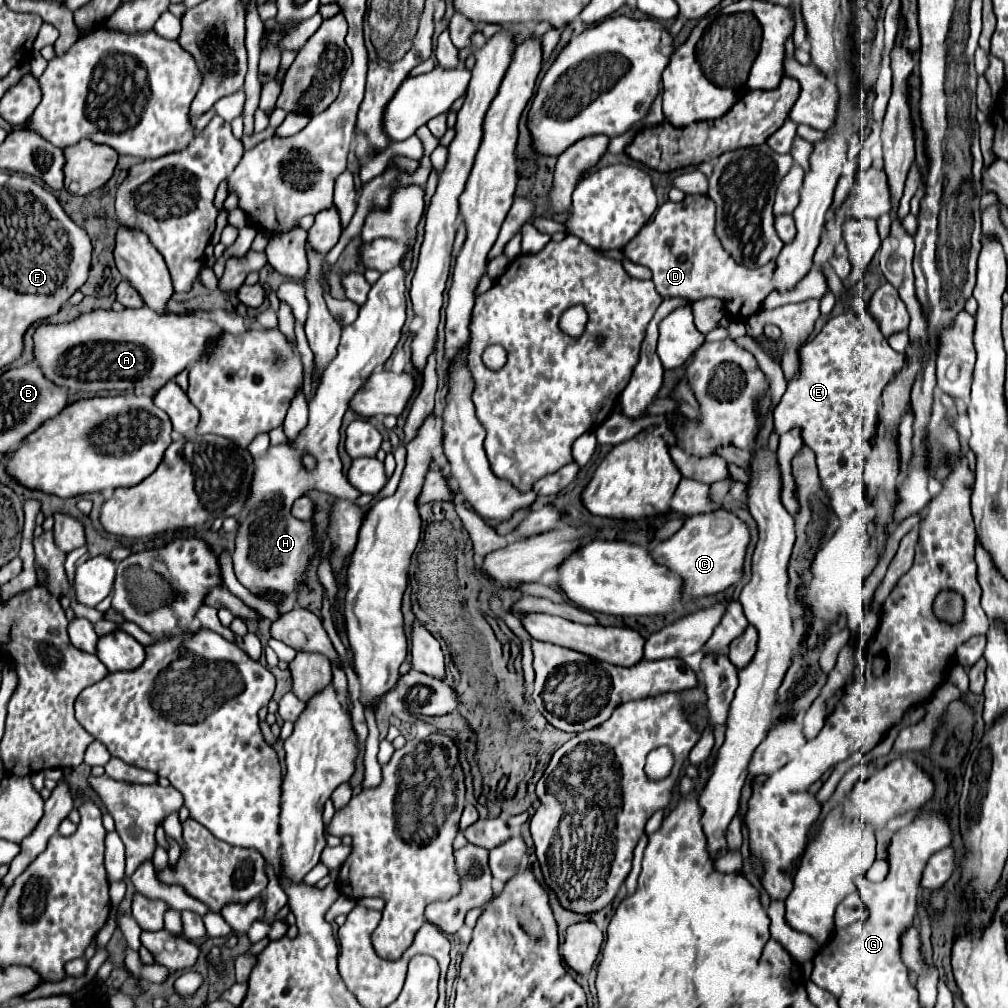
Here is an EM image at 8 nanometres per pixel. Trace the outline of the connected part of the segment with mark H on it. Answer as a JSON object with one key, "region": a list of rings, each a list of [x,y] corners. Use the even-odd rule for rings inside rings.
{"region":[[[401,259],[401,263],[397,267],[391,267],[389,271],[385,271],[371,285],[369,299],[359,309],[357,321],[347,325],[347,327],[343,327],[337,355],[329,363],[329,367],[325,369],[315,397],[309,401],[309,423],[305,425],[305,429],[295,439],[291,439],[289,443],[281,443],[281,445],[269,447],[265,457],[253,459],[253,465],[255,465],[255,471],[253,471],[253,495],[249,497],[249,503],[245,503],[245,513],[239,511],[235,515],[239,527],[237,527],[235,553],[233,553],[235,577],[253,595],[259,595],[259,597],[281,597],[283,599],[283,597],[295,593],[299,589],[299,585],[305,581],[305,573],[307,573],[307,567],[309,567],[311,559],[319,551],[317,537],[315,537],[315,527],[309,521],[297,521],[293,517],[293,513],[291,513],[291,507],[293,507],[295,499],[303,497],[311,489],[317,489],[317,491],[351,501],[356,500],[362,494],[355,487],[351,487],[351,483],[345,479],[345,473],[343,473],[343,465],[341,465],[338,451],[341,419],[343,419],[343,415],[347,411],[349,397],[357,391],[357,387],[361,387],[365,383],[365,379],[371,375],[371,371],[377,365],[383,365],[389,359],[389,355],[393,353],[395,345],[399,343],[399,335],[401,335],[403,323],[405,323],[405,269],[403,269],[403,259]],[[303,455],[313,455],[317,465],[313,469],[307,469],[303,465],[303,461],[301,461]]]}

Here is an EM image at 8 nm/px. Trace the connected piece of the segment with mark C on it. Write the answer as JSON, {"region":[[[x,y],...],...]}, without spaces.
{"region":[[[717,509],[711,513],[687,517],[683,527],[673,537],[657,543],[655,547],[649,549],[649,553],[657,565],[667,567],[681,577],[683,581],[681,591],[685,597],[703,597],[721,593],[727,587],[739,583],[747,543],[749,543],[747,525],[737,515],[725,509]]]}

